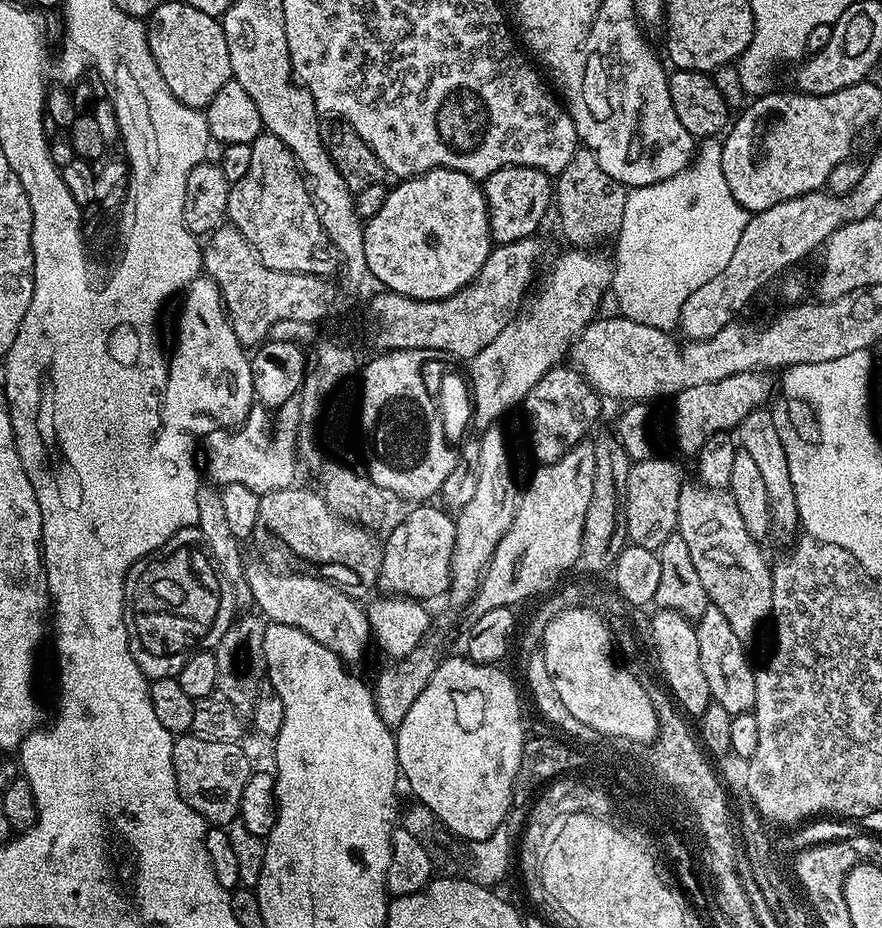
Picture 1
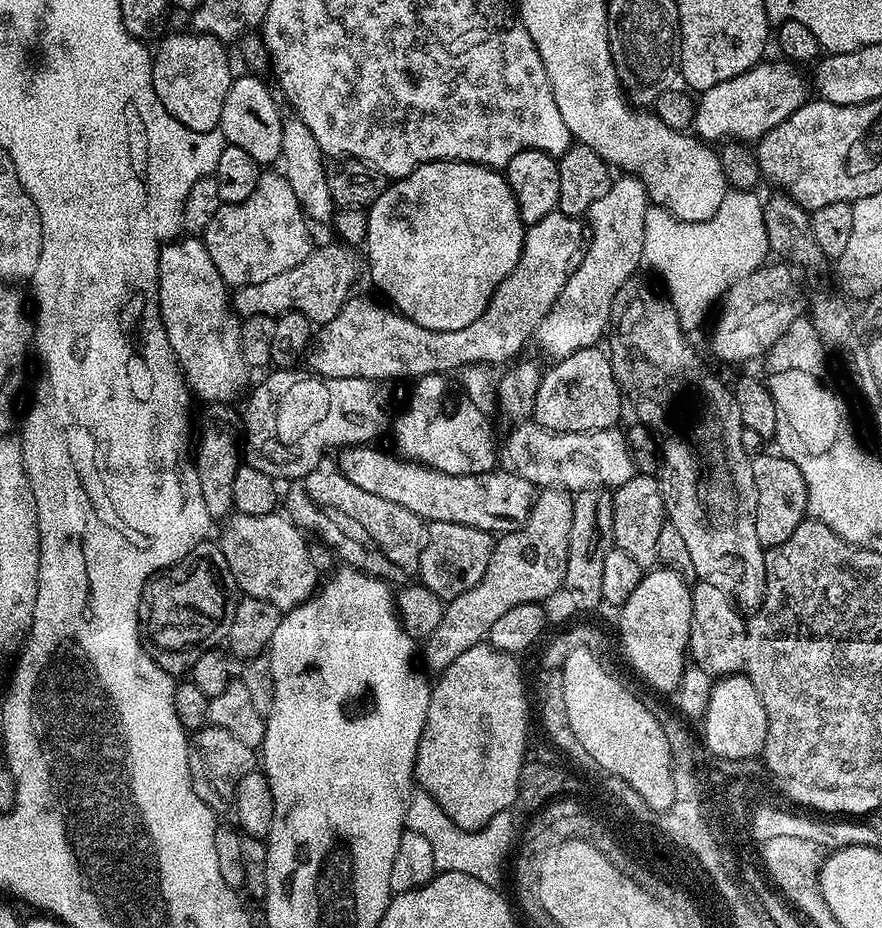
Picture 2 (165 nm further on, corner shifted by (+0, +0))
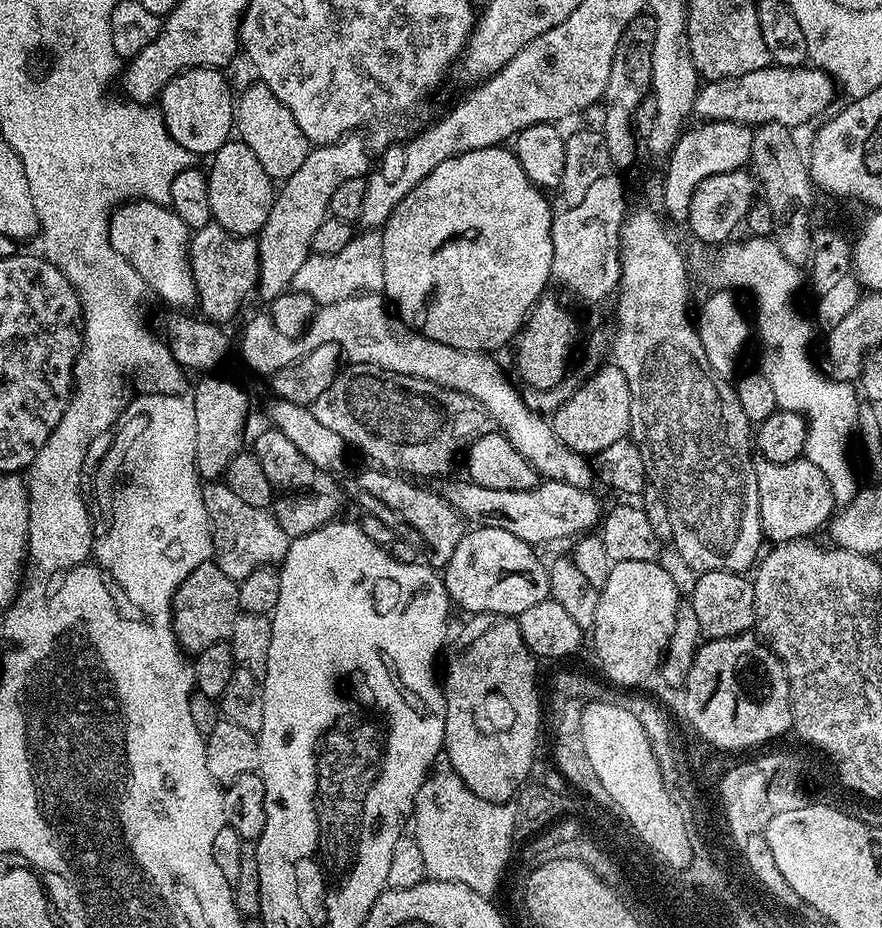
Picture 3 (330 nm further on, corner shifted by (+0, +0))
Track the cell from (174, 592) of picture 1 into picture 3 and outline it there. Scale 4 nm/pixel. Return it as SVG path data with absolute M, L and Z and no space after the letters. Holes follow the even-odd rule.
M209 562L198 566L176 588L176 594L172 599L172 629L176 631L176 637L181 648L189 654L195 654L206 650L206 646L225 643L231 637L234 630L236 617L240 615L240 589L237 581L231 580L215 562Z

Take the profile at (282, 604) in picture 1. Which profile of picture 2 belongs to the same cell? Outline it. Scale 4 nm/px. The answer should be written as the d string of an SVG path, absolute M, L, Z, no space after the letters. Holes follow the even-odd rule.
M233 511L223 521L218 543L234 574L237 589L245 596L262 598L282 610L306 602L318 587L316 564L308 553L305 533L279 511L270 514L242 514Z

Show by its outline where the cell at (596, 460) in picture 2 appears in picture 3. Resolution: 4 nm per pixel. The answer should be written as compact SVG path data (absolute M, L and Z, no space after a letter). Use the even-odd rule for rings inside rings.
M360 292L356 296L346 298L335 304L334 312L336 312L337 344L335 347L341 353L344 351L349 356L347 359L351 363L376 364L382 370L390 370L394 374L410 374L414 378L422 378L426 382L441 384L443 388L458 390L462 394L474 398L491 419L492 416L496 419L497 425L495 424L495 427L510 441L514 450L518 450L518 454L522 454L522 458L526 458L526 462L530 462L530 466L534 466L534 470L544 480L561 480L562 482L568 482L570 486L578 486L579 488L591 489L593 487L593 465L580 453L570 450L564 445L554 434L551 423L535 409L528 407L527 399L523 395L520 397L519 390L504 377L499 362L494 358L495 355L486 352L458 350L454 346L446 346L446 342L434 342L434 338L426 338L422 333L415 332L400 319L399 315L390 311L385 297L380 292Z

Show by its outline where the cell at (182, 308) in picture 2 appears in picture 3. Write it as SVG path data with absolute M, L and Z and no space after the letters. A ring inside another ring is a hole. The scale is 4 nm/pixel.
M130 200L121 204L112 213L108 221L108 237L118 254L130 262L132 269L144 279L145 285L152 288L168 304L193 303L196 295L196 286L192 282L192 263L188 261L188 246L190 243L190 230L178 214L172 212L171 207L155 204L149 200Z

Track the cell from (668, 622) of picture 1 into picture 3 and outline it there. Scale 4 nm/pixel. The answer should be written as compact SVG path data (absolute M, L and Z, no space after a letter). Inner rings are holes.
M654 560L615 562L606 586L599 589L590 640L596 643L596 656L605 674L624 690L645 683L660 668L674 632L682 599L675 578L662 565Z

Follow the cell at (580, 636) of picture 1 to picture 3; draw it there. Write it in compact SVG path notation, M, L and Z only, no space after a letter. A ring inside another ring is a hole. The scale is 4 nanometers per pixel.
M588 702L579 713L578 721L586 755L594 765L594 772L599 773L608 790L624 805L628 816L639 828L640 835L672 863L684 864L689 855L688 841L676 807L665 796L662 779L657 772L657 761L649 751L640 725L627 713L625 705L610 703Z

